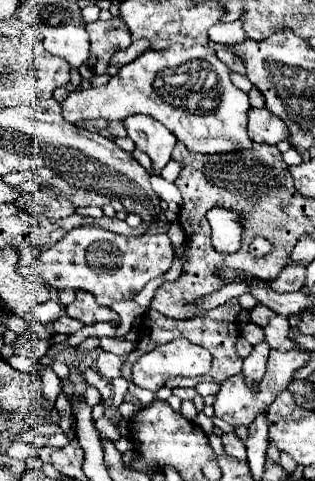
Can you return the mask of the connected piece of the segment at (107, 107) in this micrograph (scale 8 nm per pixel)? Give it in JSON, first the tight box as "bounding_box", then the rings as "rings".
{"bounding_box":[62,45,252,155],"rings":[[[174,45],[164,51],[146,51],[102,87],[68,93],[62,103],[62,117],[68,123],[84,119],[122,121],[142,113],[166,125],[190,153],[214,155],[252,147],[252,139],[246,133],[248,109],[248,95],[232,83],[230,69],[216,57],[212,47],[194,45],[192,49],[182,49]]]}

